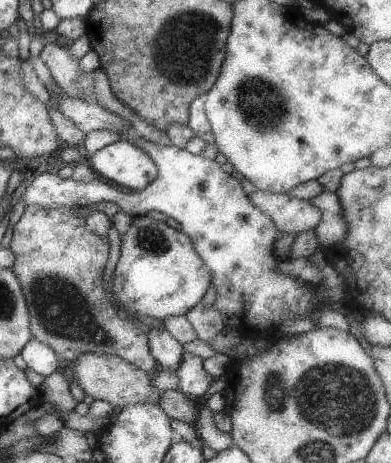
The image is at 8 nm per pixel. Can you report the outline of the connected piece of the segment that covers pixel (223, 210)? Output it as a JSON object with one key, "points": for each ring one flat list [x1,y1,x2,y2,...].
{"points":[[135,138,134,145,144,149,159,166,160,175,143,190,123,192,111,184,91,180,87,184,75,179,63,179,56,174,42,173,33,179,20,197,26,206,41,204,43,208,59,206,88,206,97,202,115,202,129,216,146,215,157,210,183,226,183,232,196,244,197,253,212,270,212,282,217,298,214,306,221,312,223,322,243,338,268,338,287,320,303,319,317,308,335,310,351,315,344,301,333,302,320,288,311,288,299,278,277,272,275,240,277,228,266,212,261,212,243,192,237,178,229,176,219,163,208,157,195,156,187,148,161,145]]}

